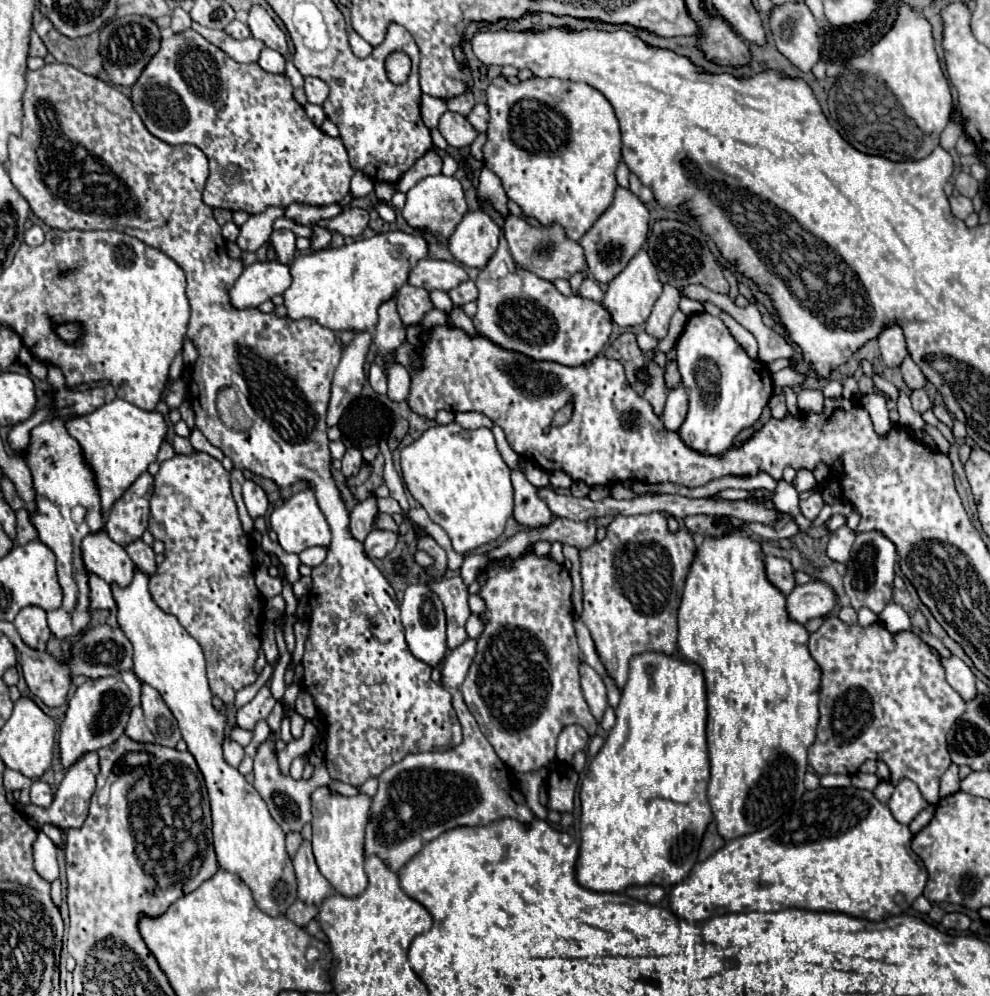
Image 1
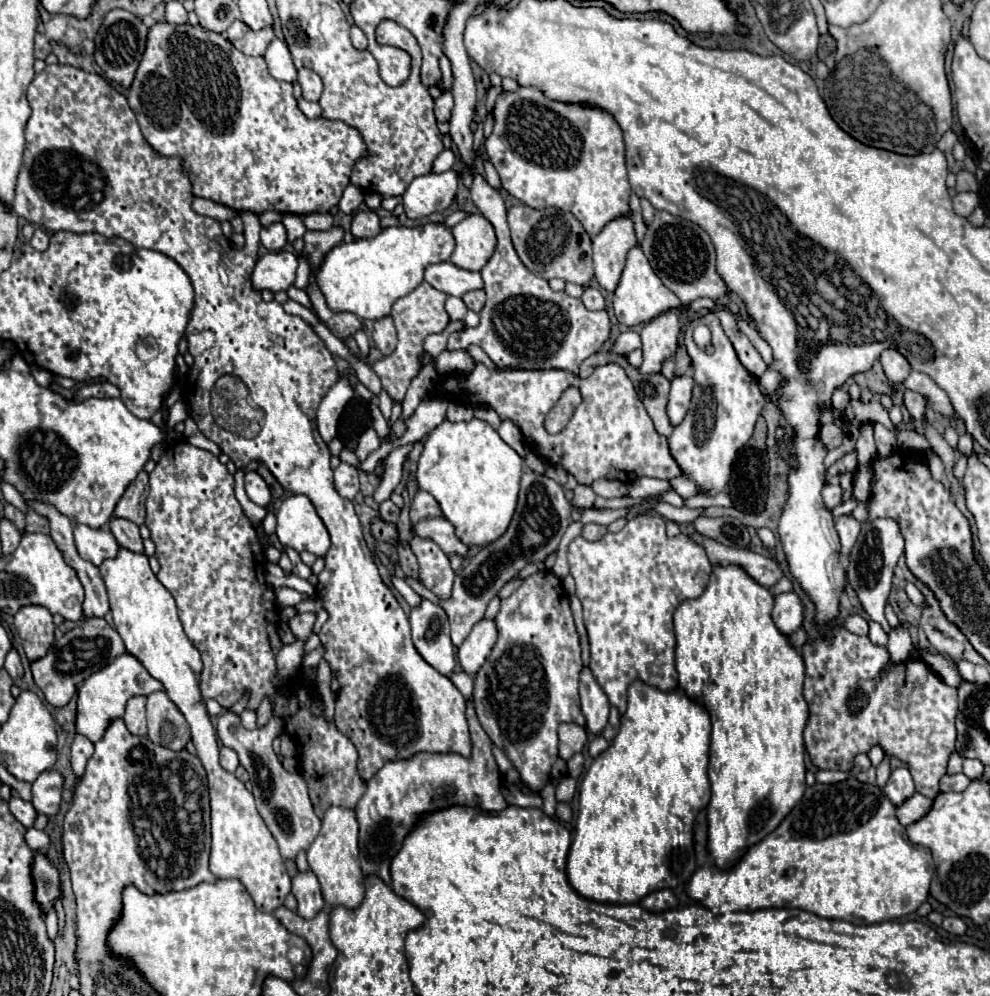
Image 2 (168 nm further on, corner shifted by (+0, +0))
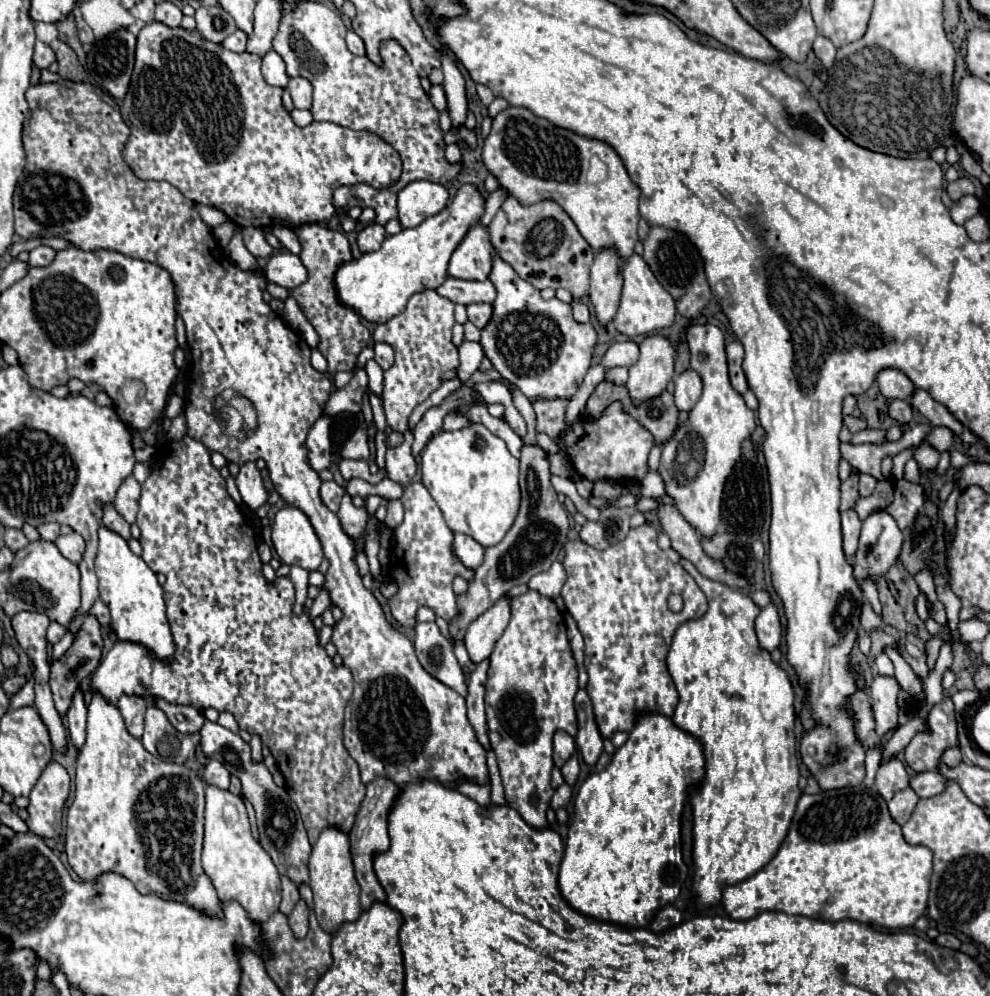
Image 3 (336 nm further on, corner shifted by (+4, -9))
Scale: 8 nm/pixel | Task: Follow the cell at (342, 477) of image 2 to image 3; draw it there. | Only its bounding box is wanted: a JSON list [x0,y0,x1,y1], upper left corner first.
[321,481,345,513]

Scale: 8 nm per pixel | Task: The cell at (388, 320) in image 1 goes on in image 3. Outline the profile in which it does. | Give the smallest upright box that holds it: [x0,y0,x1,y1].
[373,343,393,369]

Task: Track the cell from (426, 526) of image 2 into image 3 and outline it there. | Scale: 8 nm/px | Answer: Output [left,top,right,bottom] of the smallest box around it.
[453,533,485,569]

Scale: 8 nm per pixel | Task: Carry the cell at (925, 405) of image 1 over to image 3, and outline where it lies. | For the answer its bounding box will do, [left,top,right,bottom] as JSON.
[889,399,913,425]

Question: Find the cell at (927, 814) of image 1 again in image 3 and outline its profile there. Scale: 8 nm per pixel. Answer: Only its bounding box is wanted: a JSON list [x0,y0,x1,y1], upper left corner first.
[889,789,919,825]

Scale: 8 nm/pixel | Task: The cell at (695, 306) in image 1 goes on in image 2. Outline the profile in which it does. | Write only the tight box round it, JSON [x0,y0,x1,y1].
[613,246,680,326]

